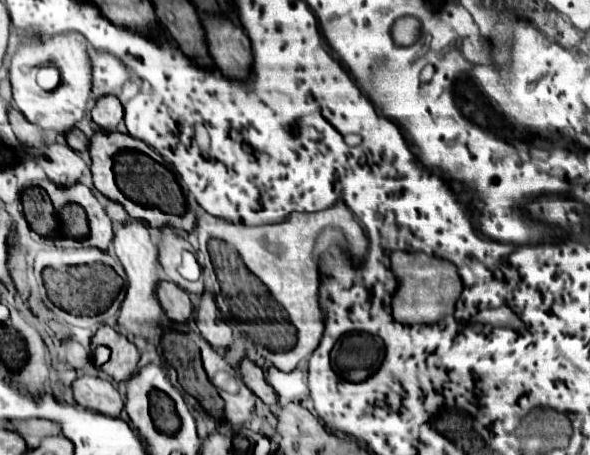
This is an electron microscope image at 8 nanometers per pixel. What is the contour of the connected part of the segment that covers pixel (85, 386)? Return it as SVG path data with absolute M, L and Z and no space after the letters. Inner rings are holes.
M84 375L72 383L72 389L76 403L86 409L94 409L110 417L120 417L124 409L124 401L120 393L106 379Z

